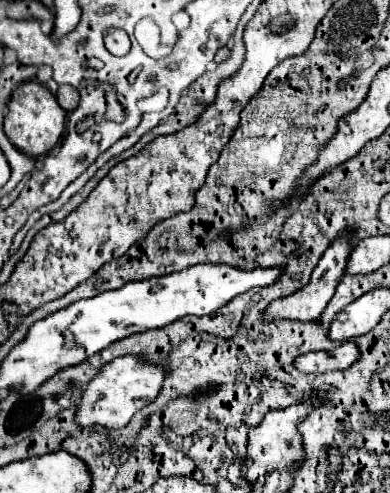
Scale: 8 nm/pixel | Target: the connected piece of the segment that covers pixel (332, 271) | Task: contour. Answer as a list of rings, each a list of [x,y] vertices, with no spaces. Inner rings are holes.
[[[344,232],[342,238],[336,240],[336,242],[324,252],[322,260],[318,262],[316,270],[312,272],[310,282],[308,282],[304,288],[296,290],[294,294],[286,296],[286,298],[278,298],[278,300],[274,300],[274,302],[266,308],[266,312],[262,314],[262,322],[276,322],[276,320],[312,322],[312,320],[316,320],[316,318],[322,314],[322,310],[326,308],[326,304],[330,302],[330,298],[334,296],[334,288],[336,288],[340,276],[344,274],[344,266],[346,266],[346,258],[348,258],[348,254],[350,254],[350,244],[348,244],[348,240],[346,240],[346,232]]]

